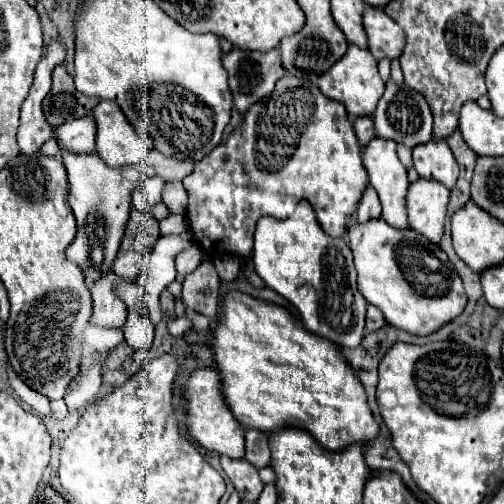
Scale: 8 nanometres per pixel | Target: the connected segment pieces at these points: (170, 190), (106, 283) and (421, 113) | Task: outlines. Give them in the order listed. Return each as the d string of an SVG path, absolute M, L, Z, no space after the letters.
M179 181L177 183L167 183L163 203L169 207L171 213L177 213L177 215L187 213L187 191L183 189L183 185Z
M115 273L105 275L91 287L91 297L93 297L93 313L91 313L91 325L95 327L105 327L105 329L117 329L125 325L127 319L127 309L123 301L119 301L113 295L113 285L117 277Z
M389 79L385 85L385 95L373 113L373 121L377 135L383 139L393 139L395 143L403 143L409 149L413 149L417 143L427 143L433 137L433 115L425 97L411 87L405 87L405 83L397 85L393 79Z

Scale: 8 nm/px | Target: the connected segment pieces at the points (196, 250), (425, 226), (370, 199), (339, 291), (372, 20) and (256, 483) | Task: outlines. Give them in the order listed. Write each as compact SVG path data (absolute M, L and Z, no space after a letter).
M197 246L182 251L175 258L175 268L179 275L189 275L199 267L202 260L202 250Z
M417 179L407 189L409 227L425 235L431 243L439 243L445 227L449 189L439 181Z
M369 185L359 201L359 209L357 209L357 221L359 223L365 223L367 219L373 219L373 217L381 217L381 203L379 203L379 197L375 193L375 189Z
M299 201L293 217L261 217L255 229L253 265L267 287L291 301L301 313L303 325L343 347L357 347L365 333L367 301L357 291L357 273L353 255L345 239L329 237L315 217L309 201Z
M365 5L363 11L363 27L369 41L369 51L375 59L395 59L401 55L401 47L405 45L405 35L401 27L393 19L385 15L381 7Z
M221 455L221 467L227 473L227 477L231 479L231 483L235 485L239 497L243 501L255 503L263 491L263 483L259 479L257 467L245 459L231 459L225 455Z

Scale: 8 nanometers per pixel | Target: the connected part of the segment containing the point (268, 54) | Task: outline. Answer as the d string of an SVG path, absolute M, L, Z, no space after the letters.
M233 47L231 51L223 53L223 69L229 73L229 89L233 95L233 105L237 109L237 113L243 117L249 107L253 107L255 103L259 103L265 95L271 95L275 81L283 77L283 67L281 67L281 55L279 49L271 49L271 51L251 51L251 49L239 49Z

